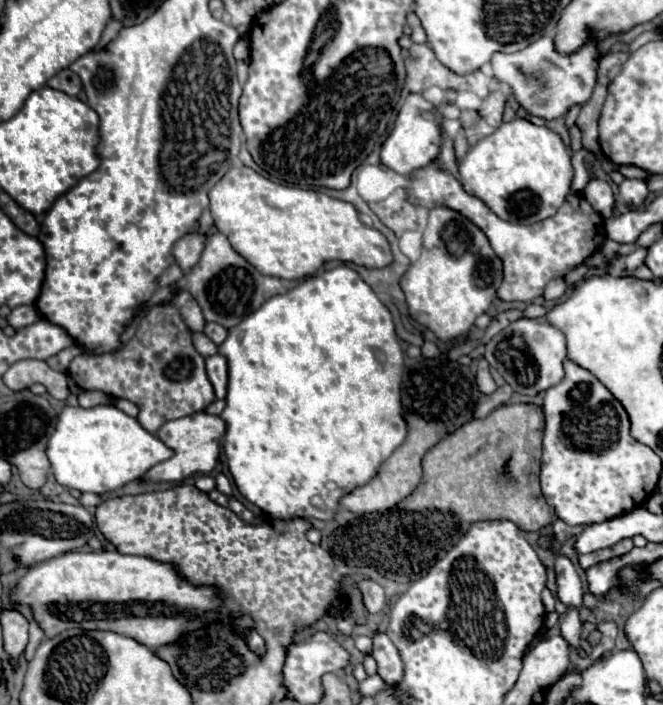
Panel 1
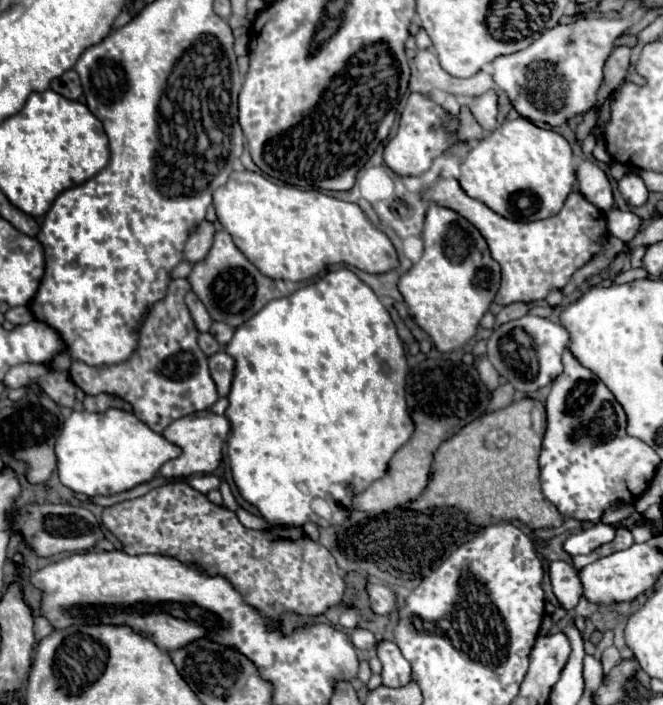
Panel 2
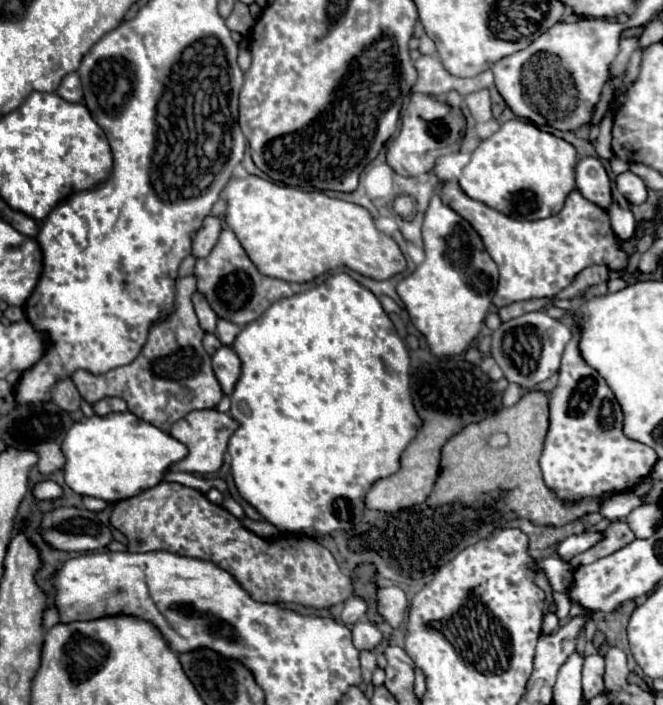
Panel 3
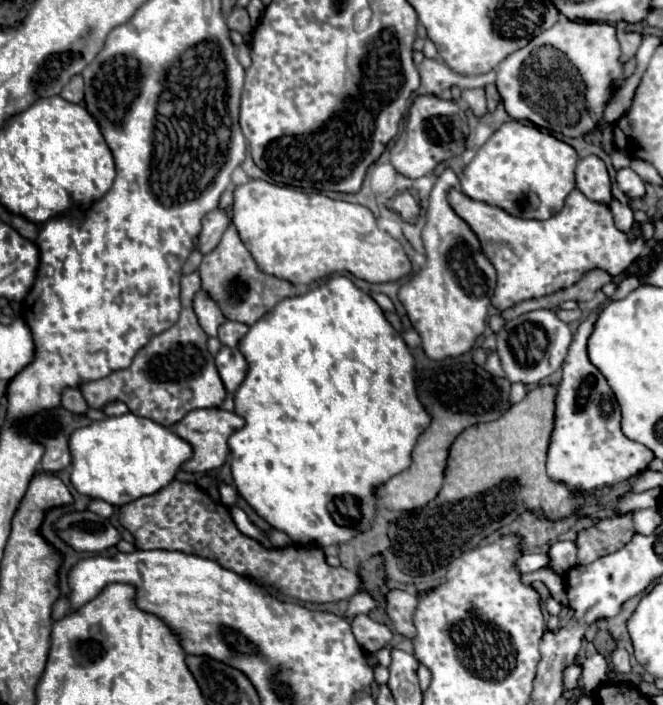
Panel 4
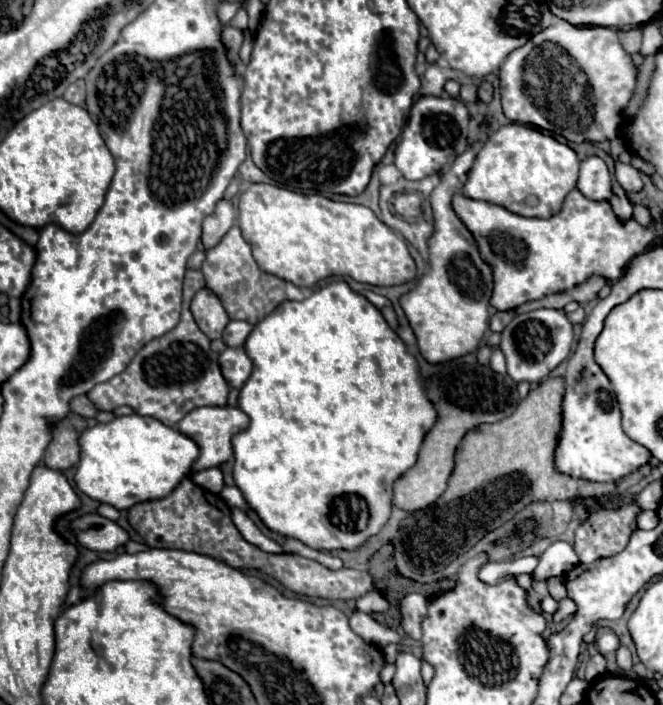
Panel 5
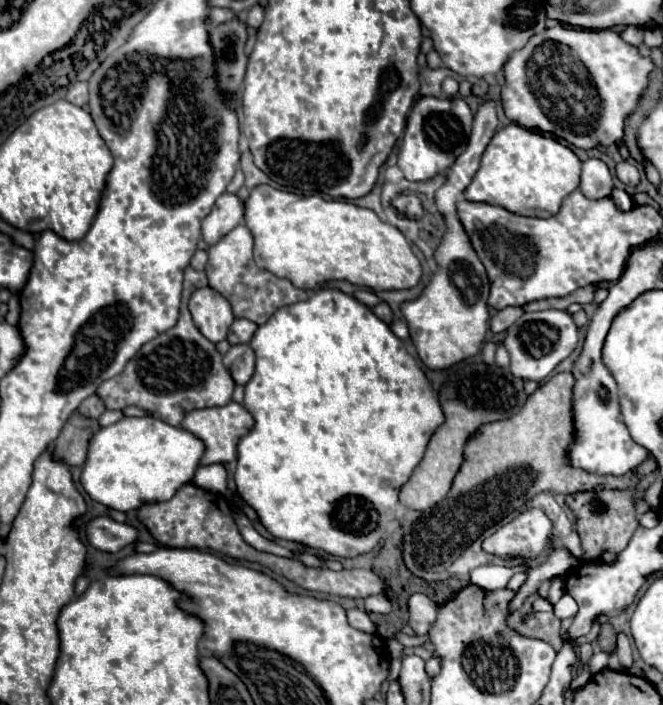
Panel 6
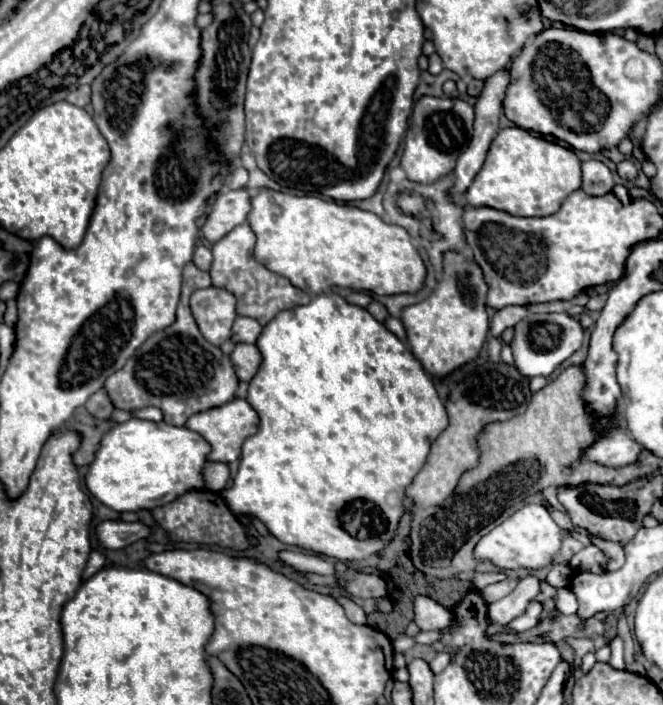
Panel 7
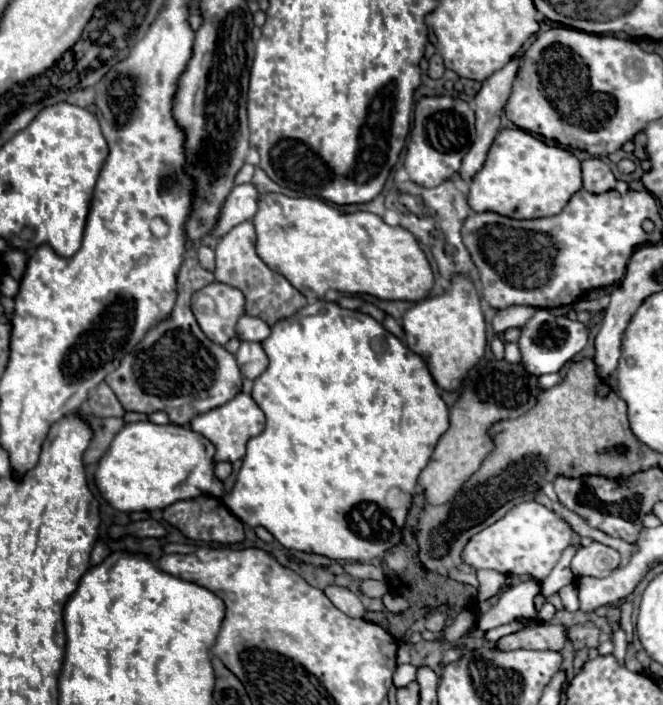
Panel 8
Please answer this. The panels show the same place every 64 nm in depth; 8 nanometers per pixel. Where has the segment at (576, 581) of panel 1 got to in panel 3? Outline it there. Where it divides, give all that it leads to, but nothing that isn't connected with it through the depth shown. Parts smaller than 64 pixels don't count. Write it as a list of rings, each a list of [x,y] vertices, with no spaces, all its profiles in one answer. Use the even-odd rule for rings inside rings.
[[[548,556],[548,558],[542,558],[542,560],[536,560],[536,564],[538,564],[538,570],[546,572],[550,584],[556,590],[568,594],[568,588],[572,584],[572,568],[570,568],[570,564],[558,560],[556,556]]]

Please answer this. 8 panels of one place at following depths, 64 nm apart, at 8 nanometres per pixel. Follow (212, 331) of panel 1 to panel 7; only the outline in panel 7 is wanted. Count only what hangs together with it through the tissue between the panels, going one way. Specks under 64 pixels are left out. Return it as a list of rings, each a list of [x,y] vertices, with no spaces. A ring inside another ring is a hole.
[[[238,316],[234,326],[232,326],[232,342],[248,342],[254,344],[258,340],[258,336],[262,334],[262,324],[254,318],[246,318],[246,316]]]

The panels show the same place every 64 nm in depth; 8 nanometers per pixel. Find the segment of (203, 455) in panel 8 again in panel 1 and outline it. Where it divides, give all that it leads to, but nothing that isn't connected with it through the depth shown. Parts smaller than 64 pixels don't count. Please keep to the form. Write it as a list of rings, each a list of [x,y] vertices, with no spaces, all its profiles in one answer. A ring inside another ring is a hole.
[[[108,404],[88,410],[80,406],[66,406],[60,412],[54,434],[48,440],[46,454],[50,458],[52,472],[62,486],[76,488],[80,492],[106,494],[128,482],[144,478],[152,466],[172,458],[174,450],[170,450],[154,434],[146,432],[136,418]]]

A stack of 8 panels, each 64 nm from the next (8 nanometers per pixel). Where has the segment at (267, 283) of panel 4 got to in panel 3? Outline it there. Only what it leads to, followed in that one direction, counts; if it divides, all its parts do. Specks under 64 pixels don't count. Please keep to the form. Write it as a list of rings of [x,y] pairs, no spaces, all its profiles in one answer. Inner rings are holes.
[[[230,228],[222,230],[218,244],[210,252],[210,256],[200,258],[196,262],[194,276],[198,280],[198,292],[202,292],[206,296],[206,300],[210,302],[214,312],[220,318],[230,320],[238,326],[246,326],[246,324],[250,324],[250,320],[258,320],[258,316],[262,316],[262,312],[266,308],[270,308],[270,304],[274,304],[274,300],[282,300],[282,298],[294,294],[294,290],[290,288],[288,282],[264,276],[256,270],[256,266],[252,264],[252,260],[240,246],[234,232],[230,232]]]

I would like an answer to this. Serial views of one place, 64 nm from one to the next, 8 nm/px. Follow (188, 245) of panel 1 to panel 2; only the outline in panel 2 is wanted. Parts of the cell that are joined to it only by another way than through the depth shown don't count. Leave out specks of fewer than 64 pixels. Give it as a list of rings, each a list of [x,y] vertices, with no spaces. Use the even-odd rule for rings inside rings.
[[[204,220],[204,222],[190,234],[190,238],[188,238],[188,242],[186,242],[186,250],[184,250],[184,256],[186,256],[188,262],[196,264],[196,262],[200,262],[200,260],[206,258],[210,246],[212,246],[212,242],[214,242],[214,232],[216,232],[214,224],[208,222],[208,220]]]

